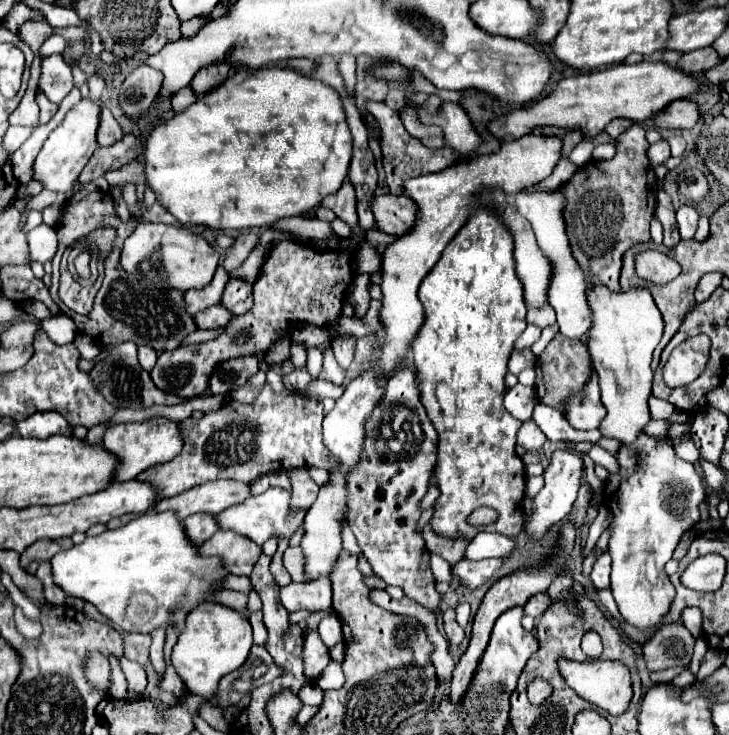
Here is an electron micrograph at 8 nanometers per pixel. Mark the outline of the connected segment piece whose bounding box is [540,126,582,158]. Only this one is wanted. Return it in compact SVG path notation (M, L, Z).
M546 126L540 130L542 136L556 136L562 140L562 158L568 158L568 154L572 152L572 148L582 140L582 132L580 130L560 130L554 126Z

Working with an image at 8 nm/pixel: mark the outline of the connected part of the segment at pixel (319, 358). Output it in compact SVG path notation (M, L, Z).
M309 348L307 350L306 366L312 376L312 380L317 380L322 368L323 355L319 348Z

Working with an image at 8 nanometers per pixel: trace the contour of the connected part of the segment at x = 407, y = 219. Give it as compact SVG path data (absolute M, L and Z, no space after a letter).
M384 194L384 196L376 196L376 200L372 204L372 212L374 212L378 230L382 230L386 234L402 236L402 234L410 232L410 228L414 226L418 206L414 204L414 200L410 196Z

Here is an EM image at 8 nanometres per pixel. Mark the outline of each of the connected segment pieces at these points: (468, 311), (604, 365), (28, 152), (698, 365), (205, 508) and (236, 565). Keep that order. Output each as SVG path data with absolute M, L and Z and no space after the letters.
M478 208L444 248L432 272L422 280L418 292L424 306L424 324L412 342L414 366L420 400L438 432L438 460L430 484L440 490L440 496L434 502L430 526L444 538L472 540L482 528L470 526L466 518L480 506L492 506L500 512L496 524L488 526L488 532L512 538L520 534L524 524L522 500L526 488L526 466L514 450L522 422L502 404L506 394L504 376L508 372L508 358L514 350L514 342L526 328L526 304L522 302L522 284L518 284L514 276L512 244L514 240L510 232L502 220L492 214L492 208Z
M590 276L586 298L592 315L592 324L588 331L588 351L600 380L602 404L608 410L606 418L600 424L600 432L608 438L632 444L638 438L638 432L642 432L644 424L650 422L650 364L652 352L664 332L664 320L658 306L654 304L654 298L650 298L650 292L646 288L630 288L628 292L616 294Z
M77 86L60 103L59 109L46 125L35 128L31 136L11 155L13 173L21 184L27 184L32 180L33 164L44 142L50 133L62 122L64 116L81 100L80 89Z
M698 334L676 346L664 364L664 382L670 388L686 386L692 380L696 380L710 354L710 338L706 334Z
M214 480L190 488L174 498L160 500L154 510L166 512L172 510L178 520L186 520L192 514L218 514L232 504L238 504L250 496L248 484L238 484L236 480Z
M218 530L206 544L198 546L200 556L218 556L228 574L250 576L250 568L256 564L262 548L252 540L234 536L234 532Z

